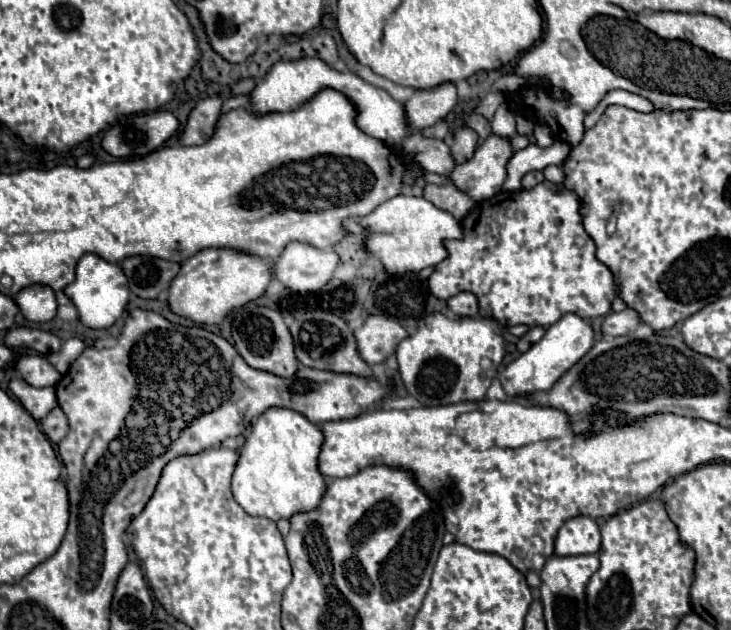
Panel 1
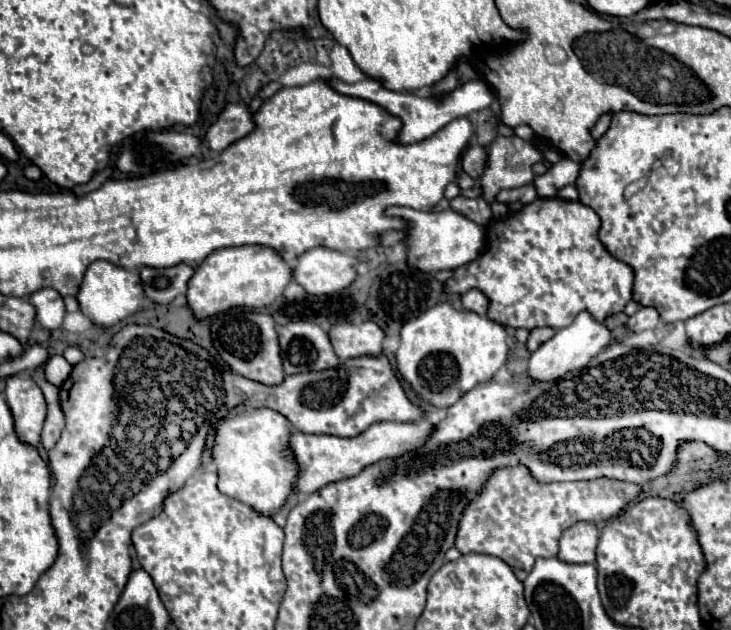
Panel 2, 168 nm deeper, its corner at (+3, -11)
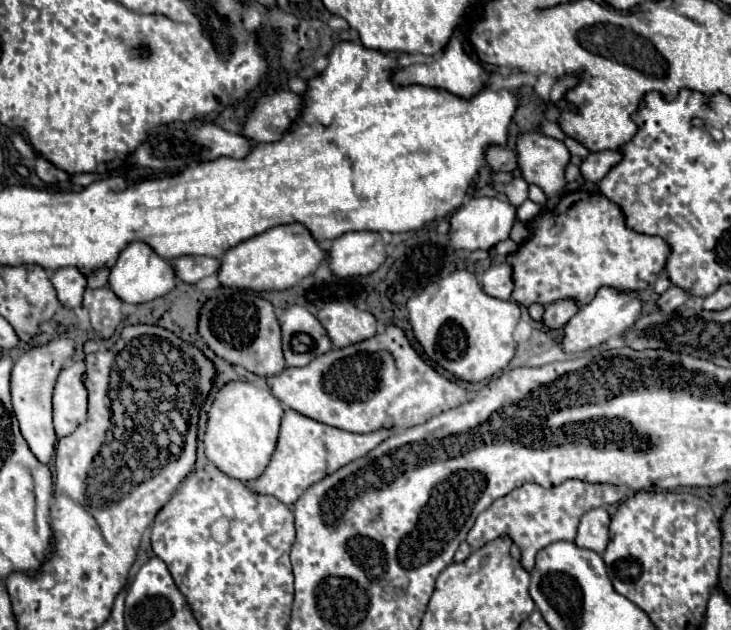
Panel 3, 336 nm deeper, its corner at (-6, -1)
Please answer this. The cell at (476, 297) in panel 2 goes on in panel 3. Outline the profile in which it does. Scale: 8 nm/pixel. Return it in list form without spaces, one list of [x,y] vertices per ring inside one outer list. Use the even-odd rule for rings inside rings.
[[[498,263],[498,265],[492,265],[484,275],[482,275],[482,289],[484,293],[488,293],[490,297],[496,297],[496,299],[510,299],[510,293],[512,293],[512,269],[510,265],[506,263]]]

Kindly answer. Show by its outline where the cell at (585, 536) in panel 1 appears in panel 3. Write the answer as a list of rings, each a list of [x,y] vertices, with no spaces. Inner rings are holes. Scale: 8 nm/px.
[[[592,509],[584,513],[574,543],[582,549],[590,549],[602,555],[608,543],[608,525],[610,525],[610,517],[604,509]]]

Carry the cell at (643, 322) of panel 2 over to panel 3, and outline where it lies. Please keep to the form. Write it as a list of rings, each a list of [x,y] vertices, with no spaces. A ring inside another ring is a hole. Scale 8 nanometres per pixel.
[[[668,287],[660,299],[658,299],[658,307],[662,313],[672,313],[676,311],[680,305],[684,305],[688,299],[688,295],[684,293],[684,289],[676,289],[676,287]]]

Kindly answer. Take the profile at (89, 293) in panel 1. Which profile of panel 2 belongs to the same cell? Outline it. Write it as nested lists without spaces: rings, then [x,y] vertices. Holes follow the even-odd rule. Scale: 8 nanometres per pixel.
[[[95,261],[89,265],[89,269],[85,273],[77,299],[79,299],[81,311],[87,317],[91,317],[101,327],[111,327],[141,309],[141,303],[145,299],[143,281],[139,279],[139,273],[135,273],[135,271],[117,267],[111,261]]]

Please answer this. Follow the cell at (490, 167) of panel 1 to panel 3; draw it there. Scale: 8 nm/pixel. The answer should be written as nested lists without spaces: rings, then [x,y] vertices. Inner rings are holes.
[[[520,133],[516,139],[518,169],[526,183],[534,183],[546,191],[546,195],[564,195],[564,167],[570,159],[562,141],[540,135]]]

